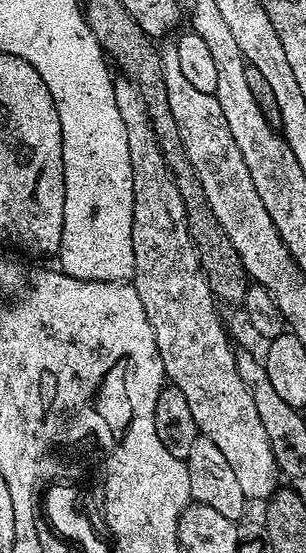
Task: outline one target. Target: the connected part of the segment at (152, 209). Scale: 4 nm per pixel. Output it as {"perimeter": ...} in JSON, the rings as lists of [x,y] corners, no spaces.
{"perimeter":[[[124,76],[118,77],[116,81],[114,81],[113,87],[115,88],[115,105],[119,107],[119,116],[123,119],[123,129],[127,131],[127,152],[131,152],[131,172],[133,173],[133,223],[131,224],[131,244],[135,252],[135,268],[133,269],[131,284],[139,292],[139,300],[143,300],[144,310],[147,311],[147,320],[151,320],[151,328],[154,330],[159,356],[162,357],[162,362],[165,365],[166,379],[168,379],[171,385],[175,388],[179,388],[179,390],[183,392],[184,398],[187,399],[188,407],[191,408],[191,413],[195,418],[195,424],[198,430],[200,430],[200,435],[214,441],[220,452],[223,452],[224,459],[231,464],[232,471],[235,472],[236,479],[239,480],[240,487],[243,488],[246,499],[254,500],[259,497],[272,498],[274,492],[279,489],[277,461],[275,460],[272,448],[267,440],[267,432],[263,432],[263,423],[259,420],[259,411],[255,408],[255,400],[251,400],[251,392],[247,388],[247,384],[243,384],[243,380],[237,371],[235,346],[229,343],[229,338],[225,335],[224,328],[221,327],[221,318],[217,315],[216,310],[218,307],[215,305],[215,299],[211,288],[207,284],[205,274],[201,271],[201,262],[197,259],[197,247],[193,245],[191,236],[187,232],[183,200],[179,197],[179,188],[175,188],[175,180],[171,176],[171,172],[163,160],[163,154],[159,152],[159,142],[155,140],[155,132],[151,128],[151,116],[147,116],[147,104],[143,104],[143,96],[139,96],[139,88],[134,82],[129,81],[128,78]]]}

